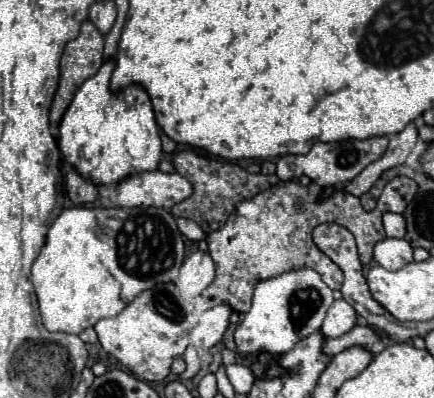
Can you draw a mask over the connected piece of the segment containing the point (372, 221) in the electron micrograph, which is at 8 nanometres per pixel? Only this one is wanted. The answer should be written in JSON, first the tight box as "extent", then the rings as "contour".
{"extent":[201,176,417,312],"contour":[[[395,176],[383,188],[383,194],[377,200],[377,206],[371,212],[365,212],[359,198],[335,188],[333,194],[321,200],[319,184],[297,184],[293,180],[279,182],[273,188],[253,196],[239,204],[237,212],[229,216],[227,224],[207,236],[209,254],[215,262],[217,276],[211,286],[207,286],[201,294],[201,308],[209,310],[219,304],[229,304],[235,312],[247,312],[251,308],[251,298],[255,284],[273,276],[279,276],[297,268],[313,268],[313,238],[311,232],[315,226],[323,222],[335,222],[347,226],[347,230],[355,236],[359,258],[363,264],[373,260],[373,246],[385,238],[383,230],[383,214],[397,212],[403,214],[409,200],[413,200],[417,192],[417,184],[407,176]]]}

